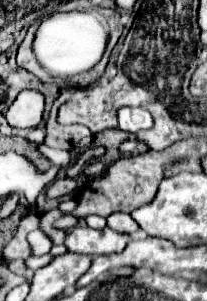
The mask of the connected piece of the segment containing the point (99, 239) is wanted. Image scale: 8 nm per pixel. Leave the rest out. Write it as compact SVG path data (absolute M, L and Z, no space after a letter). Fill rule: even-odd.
M109 226L103 230L93 230L93 228L75 228L67 232L65 246L69 252L79 252L79 254L89 254L89 256L99 256L99 254L113 254L113 252L123 252L129 242L129 234L121 234Z

